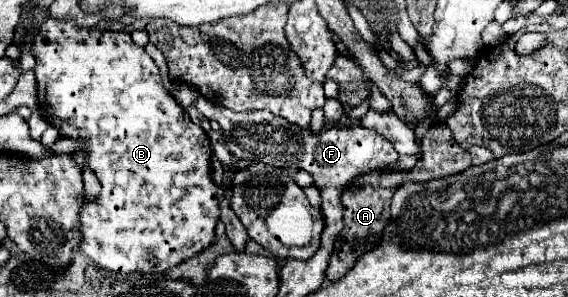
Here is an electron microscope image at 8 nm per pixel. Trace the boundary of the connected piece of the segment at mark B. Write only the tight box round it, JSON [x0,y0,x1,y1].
[32,16,224,274]

